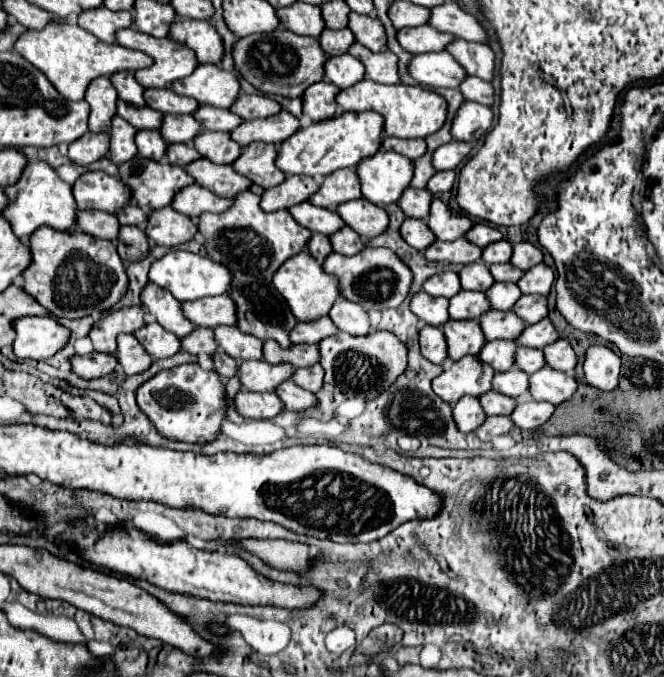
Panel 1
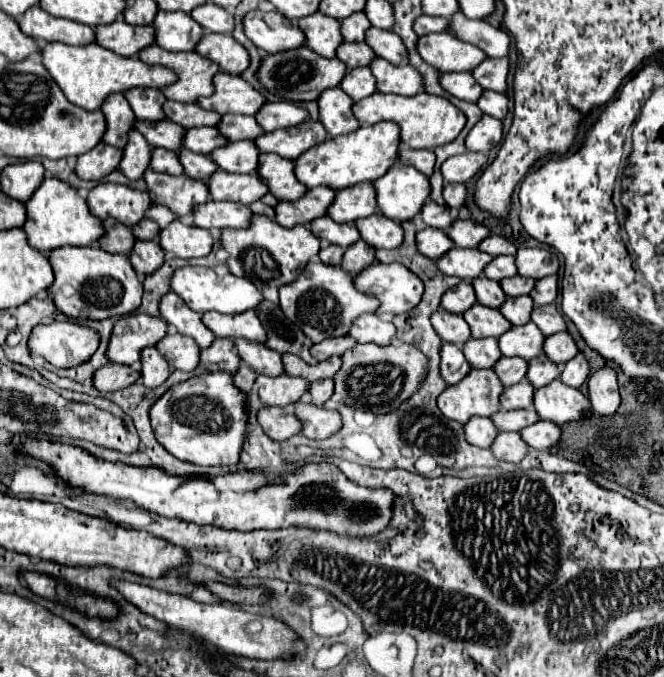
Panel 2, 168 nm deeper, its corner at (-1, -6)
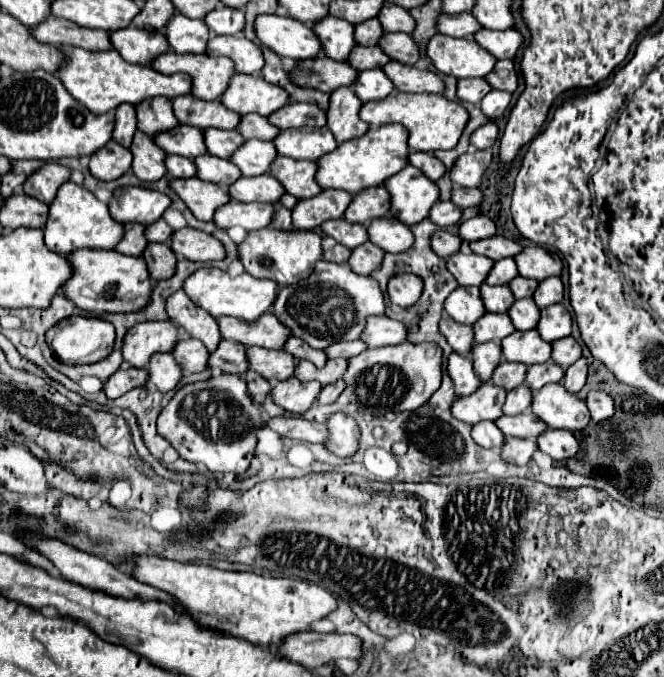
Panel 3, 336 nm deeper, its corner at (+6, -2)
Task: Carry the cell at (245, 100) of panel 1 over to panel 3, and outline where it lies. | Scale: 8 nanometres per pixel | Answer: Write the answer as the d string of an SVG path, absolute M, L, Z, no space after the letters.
M291 102L279 110L275 110L267 118L273 126L279 130L285 128L301 128L301 126L325 126L325 112L317 108L315 104L305 104L305 102Z

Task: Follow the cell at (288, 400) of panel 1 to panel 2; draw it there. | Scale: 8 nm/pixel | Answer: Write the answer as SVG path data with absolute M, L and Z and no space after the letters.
M294 404L300 422L304 424L304 436L312 440L326 440L342 428L342 416L336 410L324 410L314 404Z

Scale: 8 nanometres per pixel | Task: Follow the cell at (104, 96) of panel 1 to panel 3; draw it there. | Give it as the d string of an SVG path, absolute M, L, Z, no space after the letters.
M121 104L115 110L115 128L113 128L113 140L121 146L129 146L131 138L137 130L137 118L135 118L135 106Z

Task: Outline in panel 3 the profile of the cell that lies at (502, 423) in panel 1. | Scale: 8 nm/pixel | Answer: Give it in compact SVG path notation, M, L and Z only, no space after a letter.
M505 438L505 444L501 448L501 458L509 464L517 464L523 466L529 462L529 458L533 456L533 452L537 450L535 440L527 440L527 438Z

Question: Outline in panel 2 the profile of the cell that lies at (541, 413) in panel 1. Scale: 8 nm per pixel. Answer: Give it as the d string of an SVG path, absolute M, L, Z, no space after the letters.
M540 420L524 428L520 434L524 442L534 450L550 450L560 442L560 428L554 422L546 422L546 420Z

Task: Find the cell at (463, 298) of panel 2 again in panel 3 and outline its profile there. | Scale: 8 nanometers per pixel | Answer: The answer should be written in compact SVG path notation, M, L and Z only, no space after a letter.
M457 286L445 300L445 312L453 320L471 326L485 312L485 306L483 306L481 296L479 296L479 288L475 288L475 286L471 286L471 288Z

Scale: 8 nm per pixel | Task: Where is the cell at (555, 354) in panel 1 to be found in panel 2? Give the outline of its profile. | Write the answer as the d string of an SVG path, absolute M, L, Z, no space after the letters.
M578 354L576 358L572 358L570 362L566 362L562 366L562 374L560 374L560 380L566 384L566 386L572 386L572 388L580 388L584 384L584 380L588 378L590 374L590 368L588 368L588 362L584 358L584 354Z

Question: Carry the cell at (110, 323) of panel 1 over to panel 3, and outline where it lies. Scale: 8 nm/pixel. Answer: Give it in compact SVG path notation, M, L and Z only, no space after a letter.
M137 322L127 330L121 354L129 366L145 368L151 354L171 352L175 342L177 326L173 322Z

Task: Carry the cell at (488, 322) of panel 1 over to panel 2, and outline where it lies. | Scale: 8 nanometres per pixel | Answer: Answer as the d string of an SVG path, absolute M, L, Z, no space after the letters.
M532 322L524 326L512 326L498 338L504 356L518 356L526 362L544 354L544 340L546 336L542 336L538 326L534 326Z

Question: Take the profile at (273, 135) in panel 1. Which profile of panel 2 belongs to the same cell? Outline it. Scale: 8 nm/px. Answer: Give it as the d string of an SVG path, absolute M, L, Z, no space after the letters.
M306 120L286 130L266 132L264 136L256 138L256 144L262 152L274 152L282 158L296 160L302 152L326 142L326 138L328 138L328 132L320 122Z

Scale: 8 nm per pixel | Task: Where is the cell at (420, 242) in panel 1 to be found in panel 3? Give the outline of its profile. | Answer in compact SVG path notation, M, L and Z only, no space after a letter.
M437 230L431 234L431 250L435 250L437 256L447 258L461 248L461 238L457 234L449 234L447 230Z

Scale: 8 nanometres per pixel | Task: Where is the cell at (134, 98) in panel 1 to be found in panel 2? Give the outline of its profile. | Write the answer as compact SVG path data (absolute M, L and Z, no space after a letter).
M134 88L126 92L126 98L136 114L138 120L148 120L148 122L160 122L164 120L164 94L160 90L150 90L150 88Z

